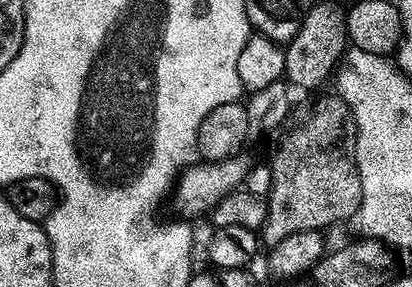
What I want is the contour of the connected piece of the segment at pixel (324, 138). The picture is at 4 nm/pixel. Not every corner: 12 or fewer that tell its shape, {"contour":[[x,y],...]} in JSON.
{"contour":[[323,97],[269,158],[261,241],[354,218],[355,120]]}

